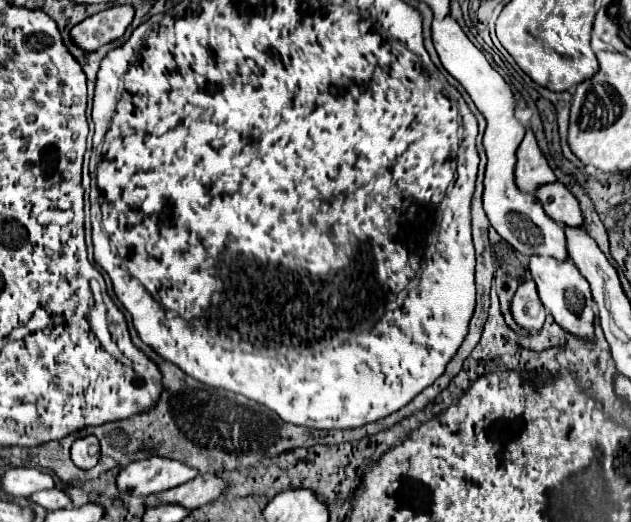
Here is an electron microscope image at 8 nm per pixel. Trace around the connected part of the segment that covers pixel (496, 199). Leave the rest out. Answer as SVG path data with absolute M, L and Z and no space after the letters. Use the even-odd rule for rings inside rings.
M446 16L442 20L436 18L432 20L432 44L440 56L442 66L464 86L464 90L468 92L468 96L472 98L472 102L488 122L482 138L486 158L488 158L482 204L488 222L508 244L512 244L524 256L540 254L540 256L552 256L556 260L568 258L564 228L560 228L558 222L546 216L546 212L540 208L540 202L536 200L534 194L524 194L522 190L518 190L514 182L516 148L524 138L524 126L514 118L516 100L512 96L510 86L488 64L484 54L470 42L470 38L464 34L460 24L452 16Z

